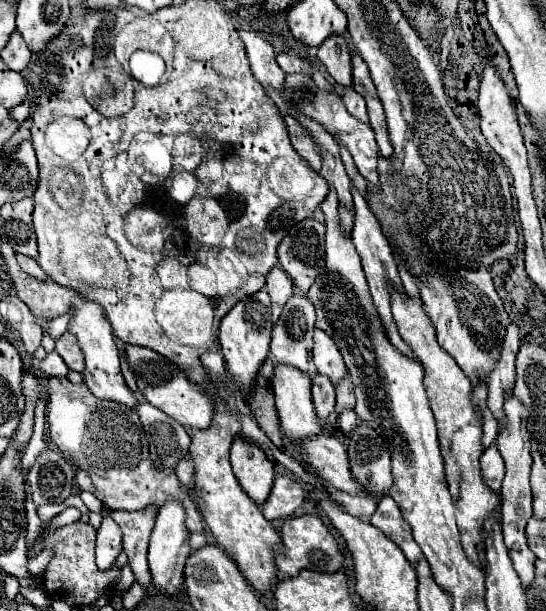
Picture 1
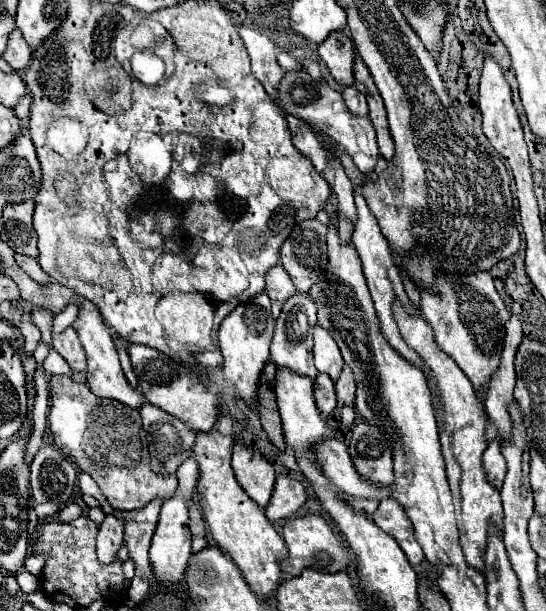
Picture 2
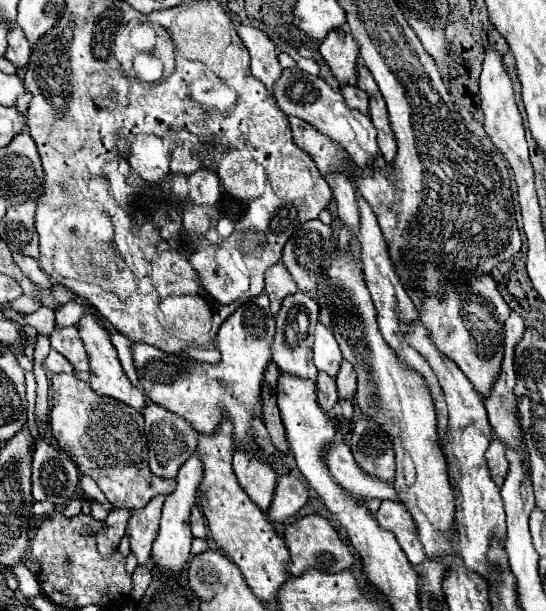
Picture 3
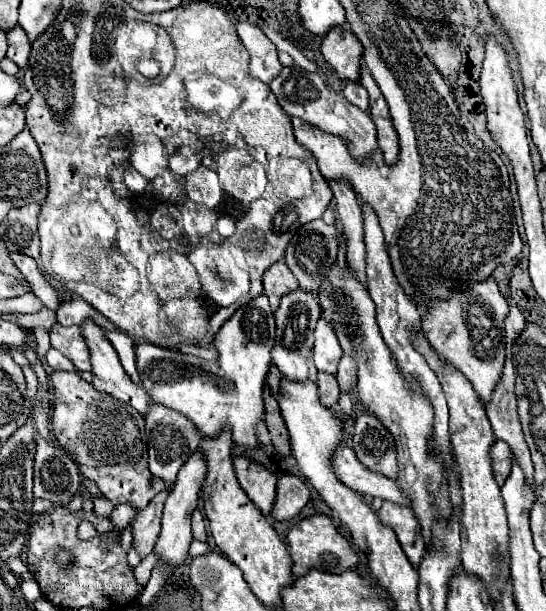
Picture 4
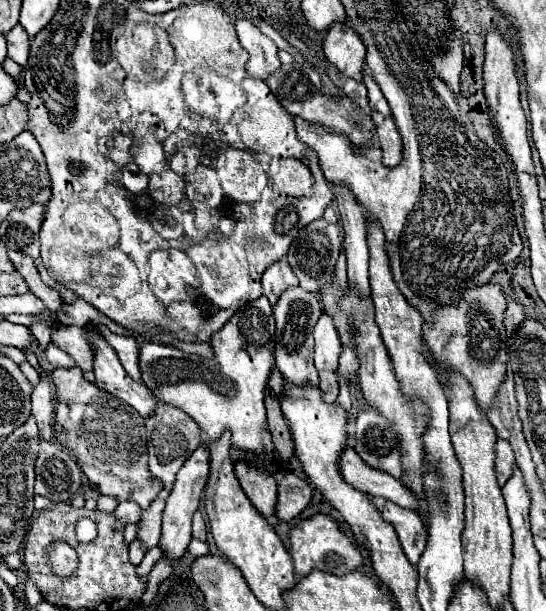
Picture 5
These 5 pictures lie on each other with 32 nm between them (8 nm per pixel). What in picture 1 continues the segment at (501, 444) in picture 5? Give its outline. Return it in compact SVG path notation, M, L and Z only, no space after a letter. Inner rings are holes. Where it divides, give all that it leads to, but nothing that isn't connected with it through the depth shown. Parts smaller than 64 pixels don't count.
M492 442L484 454L482 454L482 468L484 468L484 480L488 480L488 484L492 484L492 490L500 490L502 486L502 478L504 478L504 460L496 448L496 442Z

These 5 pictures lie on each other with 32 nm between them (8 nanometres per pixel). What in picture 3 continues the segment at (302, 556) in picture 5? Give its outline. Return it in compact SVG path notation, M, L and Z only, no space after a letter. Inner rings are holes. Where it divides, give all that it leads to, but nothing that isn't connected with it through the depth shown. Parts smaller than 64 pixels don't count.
M312 514L312 516L304 516L300 520L296 520L294 524L290 524L286 528L286 546L290 550L290 574L294 576L302 576L308 568L316 568L320 572L342 572L346 568L350 568L356 558L350 550L350 546L340 540L338 532L334 530L334 526L330 524L330 520L326 520L324 516Z

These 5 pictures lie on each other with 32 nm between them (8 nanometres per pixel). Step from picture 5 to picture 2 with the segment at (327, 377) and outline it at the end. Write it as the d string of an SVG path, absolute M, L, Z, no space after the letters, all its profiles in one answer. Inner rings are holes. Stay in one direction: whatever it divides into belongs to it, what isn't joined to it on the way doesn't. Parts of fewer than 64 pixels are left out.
M318 374L314 380L316 388L316 404L324 416L328 416L336 408L336 388L334 382L326 374Z

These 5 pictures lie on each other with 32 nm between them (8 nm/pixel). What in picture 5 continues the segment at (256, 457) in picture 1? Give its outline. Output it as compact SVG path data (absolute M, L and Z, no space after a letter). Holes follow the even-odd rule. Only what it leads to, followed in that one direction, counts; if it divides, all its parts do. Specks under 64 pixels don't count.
M244 462L236 464L236 476L238 476L240 486L246 492L248 500L252 502L252 506L266 520L274 520L276 518L276 502L278 502L274 478L266 472L256 472L254 468L250 468Z

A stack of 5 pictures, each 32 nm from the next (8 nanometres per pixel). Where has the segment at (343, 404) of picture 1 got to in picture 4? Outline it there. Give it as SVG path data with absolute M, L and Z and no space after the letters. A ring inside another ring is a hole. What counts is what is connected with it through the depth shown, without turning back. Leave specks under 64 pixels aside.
M344 354L340 358L340 366L338 366L338 374L336 374L340 390L348 390L350 392L356 386L356 368L358 368L356 360L350 354Z

